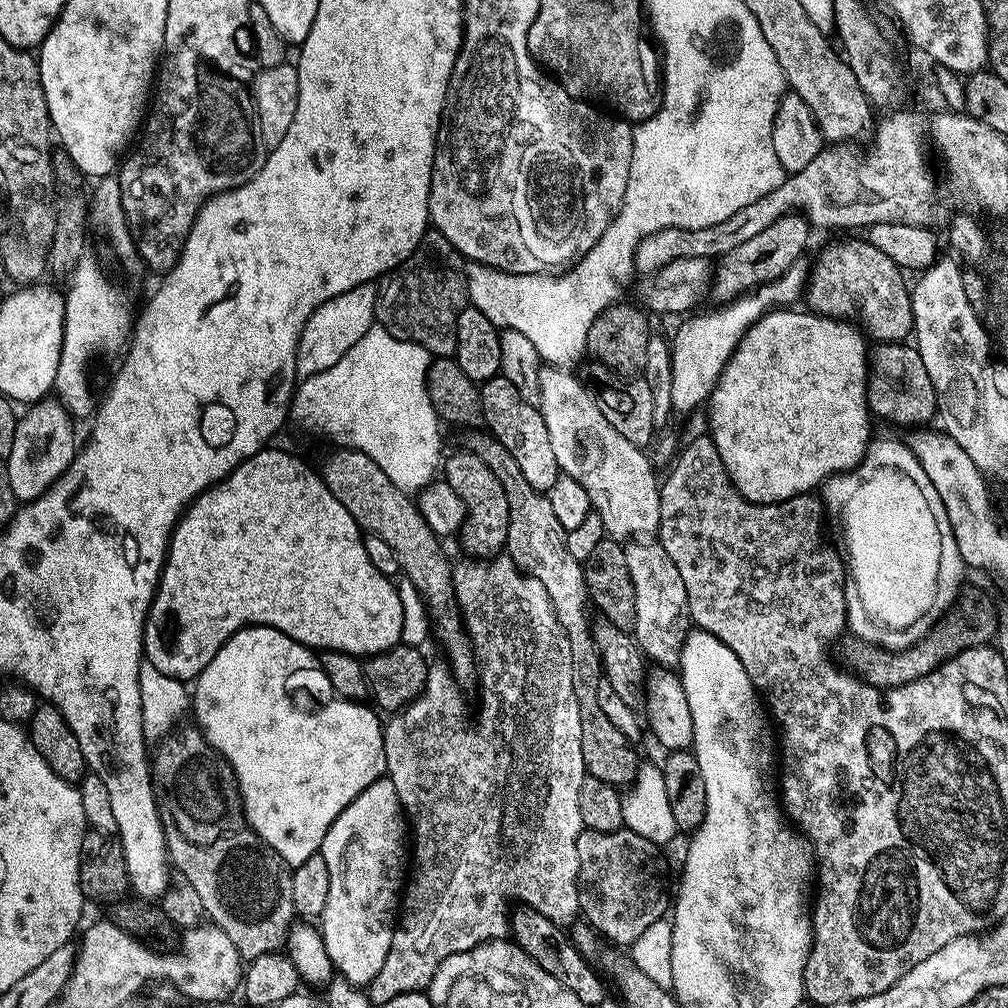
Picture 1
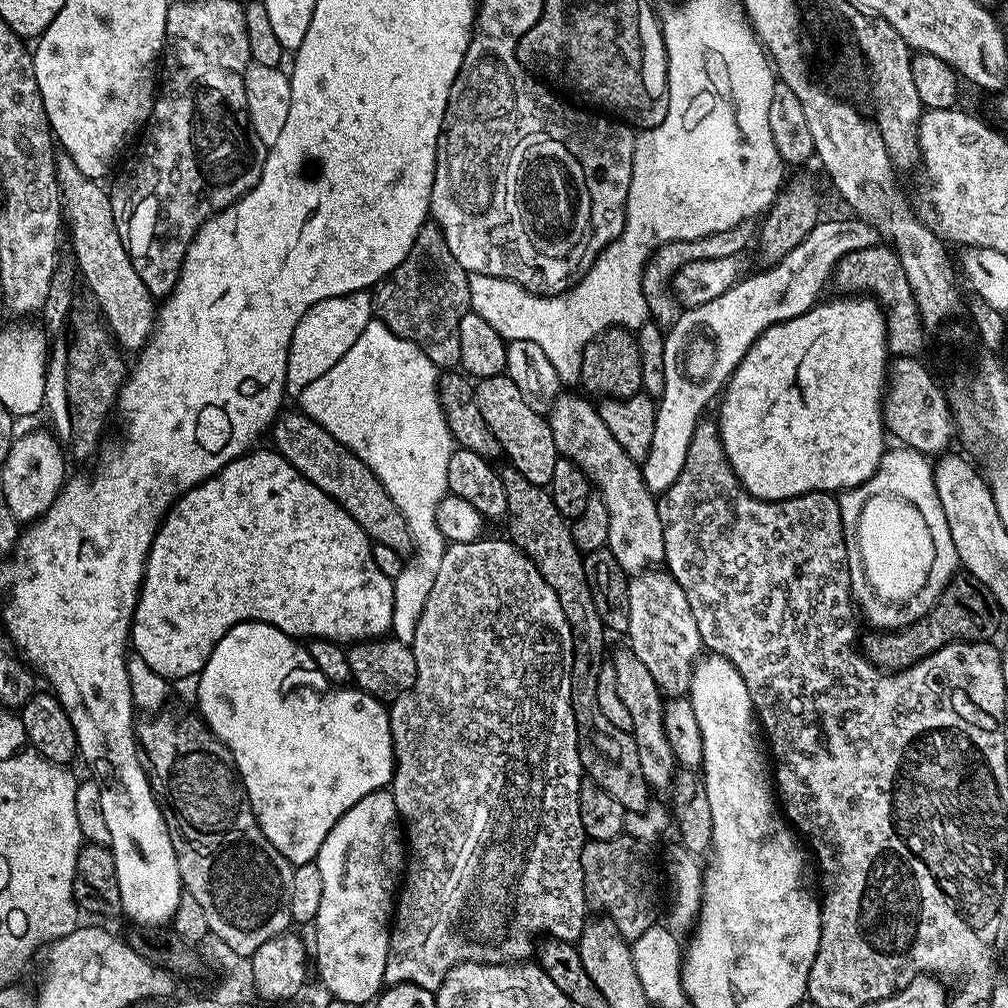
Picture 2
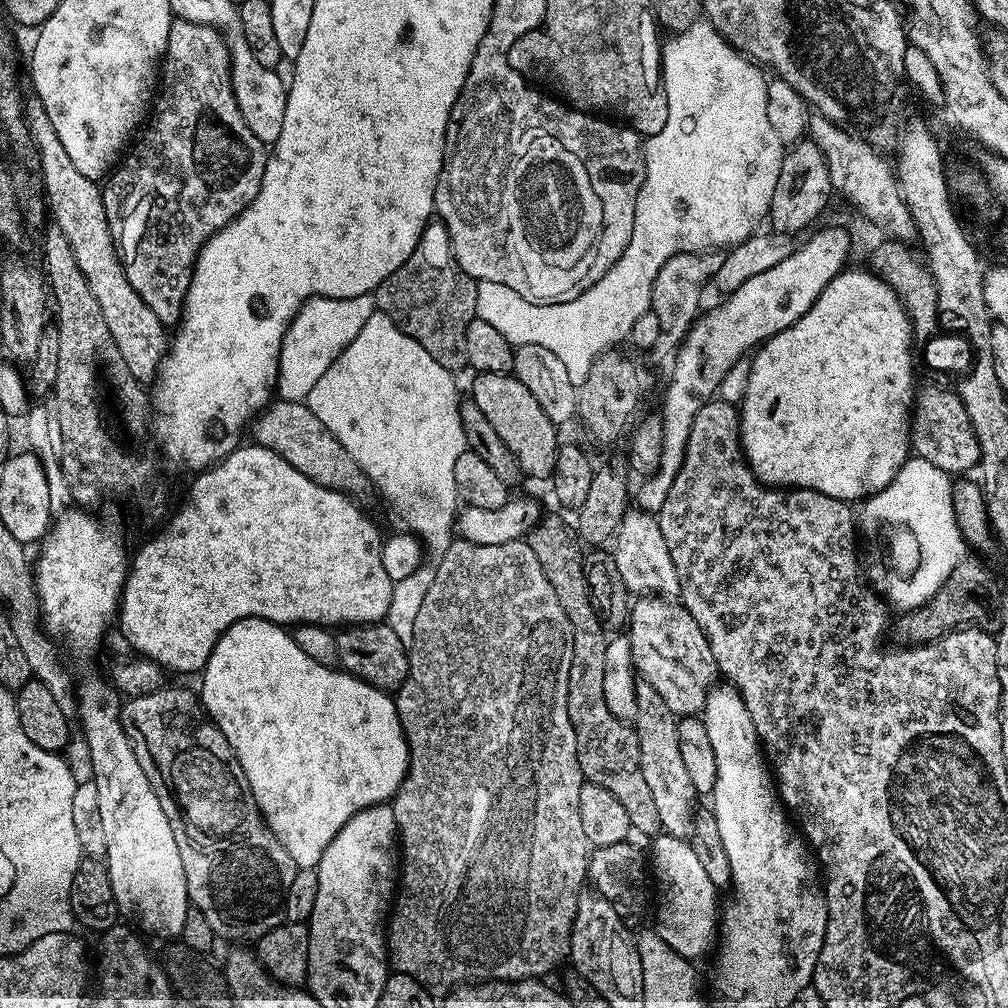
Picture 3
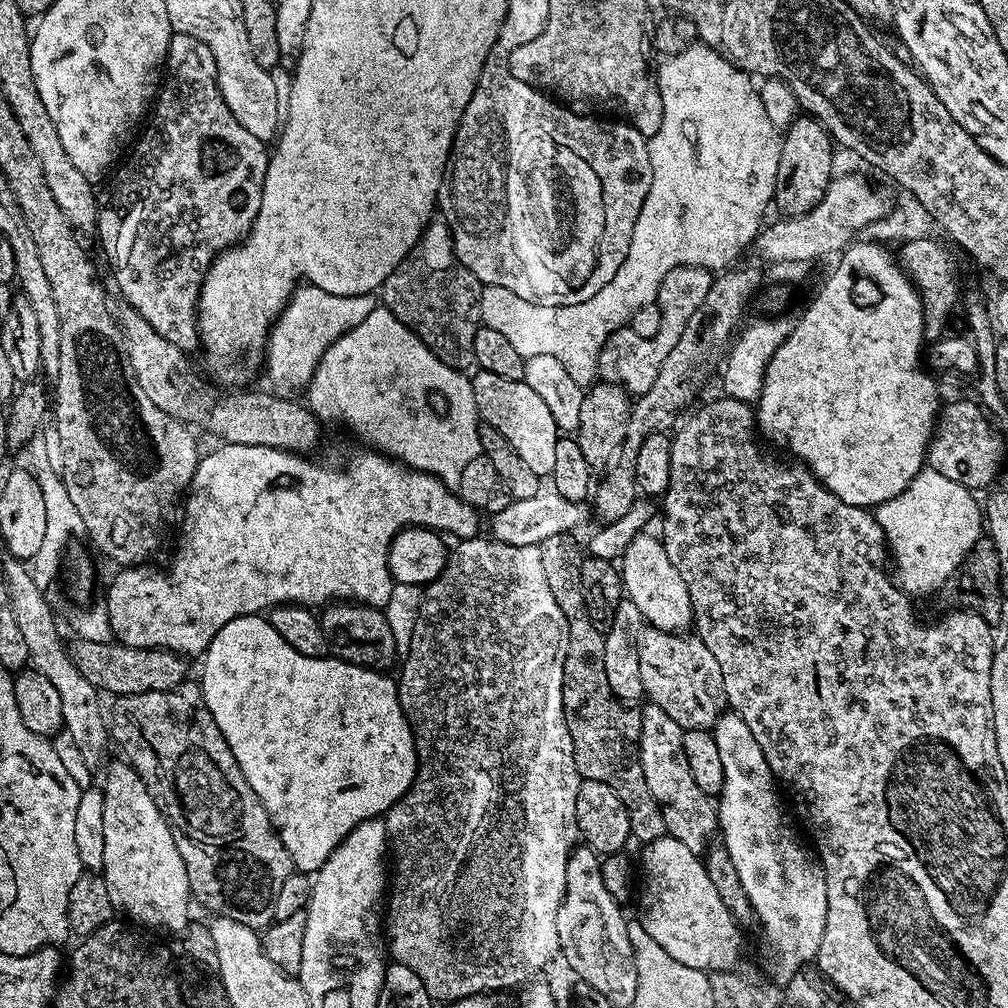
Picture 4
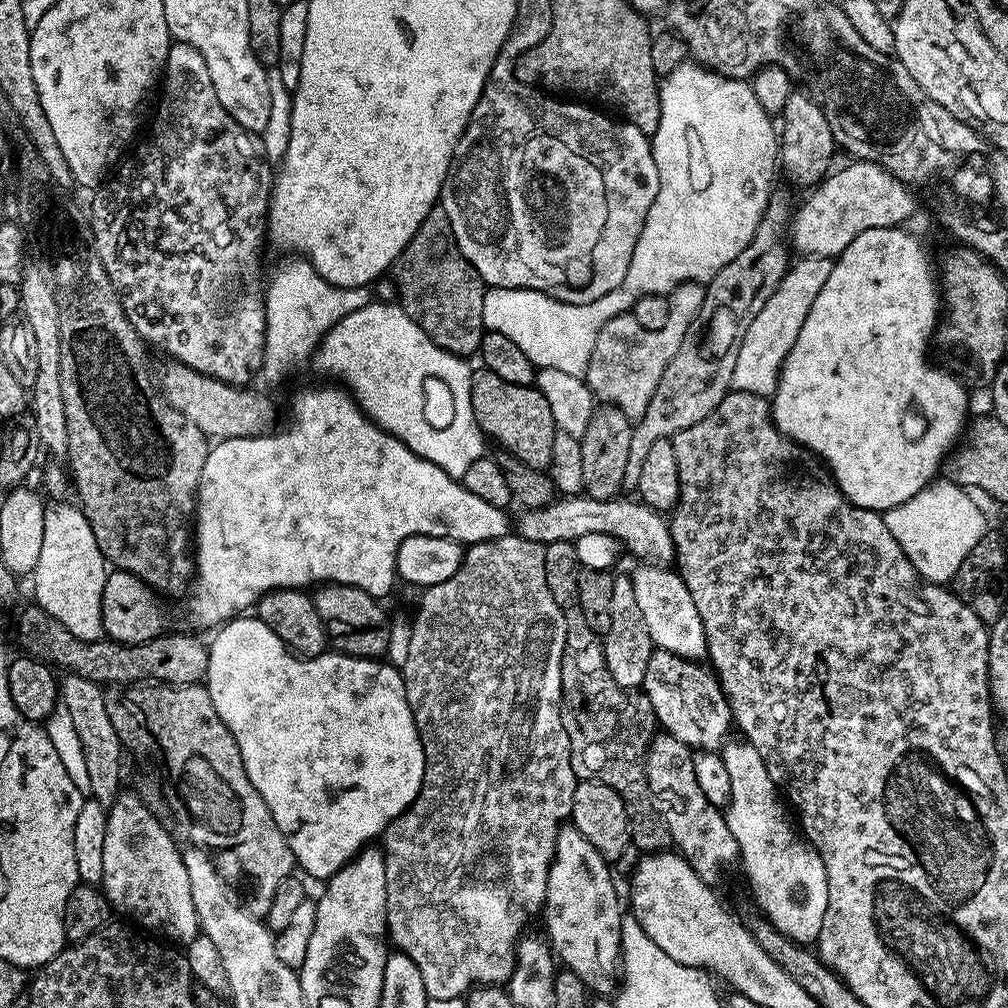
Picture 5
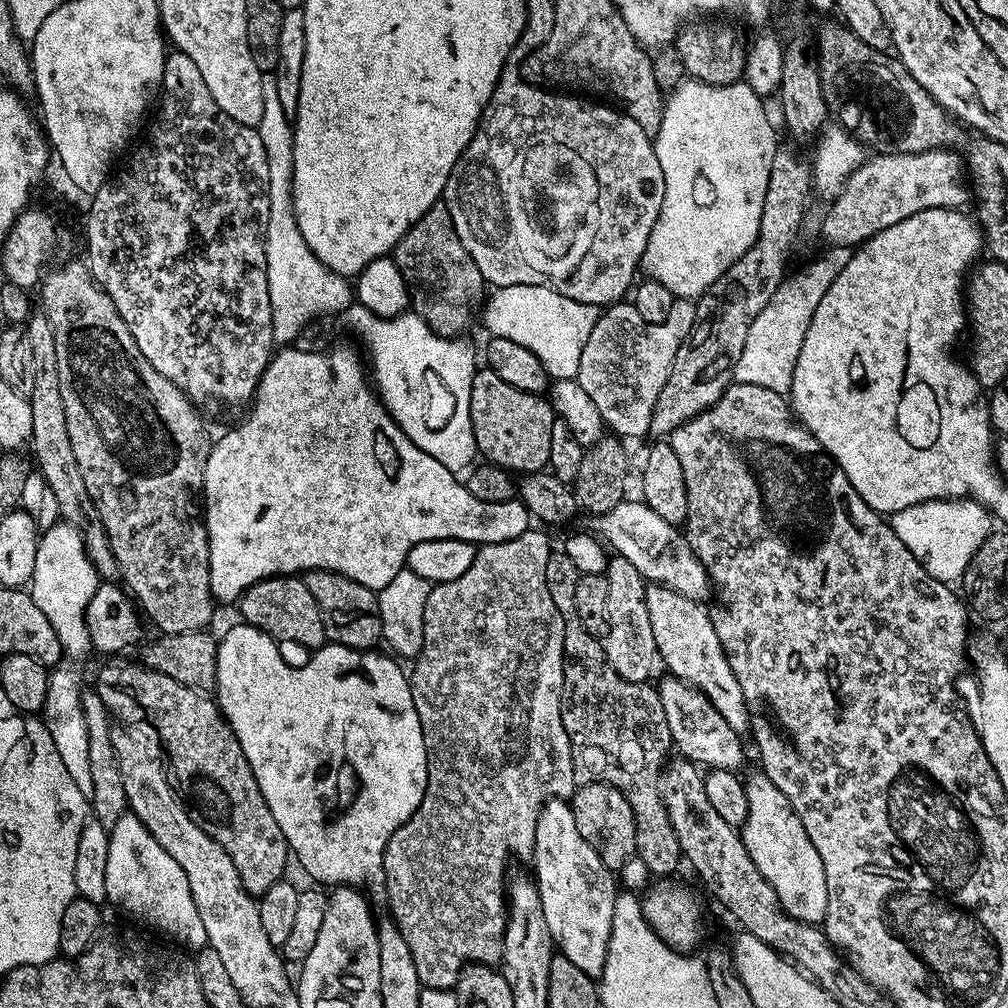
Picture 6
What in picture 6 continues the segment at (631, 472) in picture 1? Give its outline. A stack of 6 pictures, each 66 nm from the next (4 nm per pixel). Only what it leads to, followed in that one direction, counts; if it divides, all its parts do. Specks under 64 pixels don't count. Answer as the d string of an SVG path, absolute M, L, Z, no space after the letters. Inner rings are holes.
M649 583L644 589L644 601L646 610L650 610L650 626L654 626L654 642L663 667L665 664L671 675L697 688L712 703L714 710L726 718L732 729L747 733L747 728L748 731L750 728L749 705L738 686L738 678L734 678L734 670L730 670L730 662L726 662L711 615L707 611L704 613L697 601L678 594L672 588L665 588L663 584Z

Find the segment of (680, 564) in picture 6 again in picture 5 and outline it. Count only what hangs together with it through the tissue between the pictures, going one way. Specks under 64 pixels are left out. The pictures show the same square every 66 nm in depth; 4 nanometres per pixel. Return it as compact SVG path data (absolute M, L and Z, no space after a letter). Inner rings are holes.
M583 494L557 498L541 508L530 508L521 511L520 521L515 521L515 531L522 538L539 544L553 544L559 540L575 542L584 534L610 534L620 540L623 547L634 555L651 558L661 566L673 563L676 548L672 545L672 530L669 521L661 513L649 508L643 502L632 500L595 500Z

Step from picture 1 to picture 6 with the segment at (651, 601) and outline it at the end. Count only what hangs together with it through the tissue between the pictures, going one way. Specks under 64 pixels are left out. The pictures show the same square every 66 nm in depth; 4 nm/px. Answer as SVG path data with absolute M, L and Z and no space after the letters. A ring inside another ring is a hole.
M668 674L665 677L658 685L658 691L662 710L666 710L666 722L670 726L675 751L683 759L690 760L705 769L721 768L727 772L739 773L740 767L744 764L741 733L732 729L726 718L722 718L718 710L714 710L712 703L697 688L674 675Z

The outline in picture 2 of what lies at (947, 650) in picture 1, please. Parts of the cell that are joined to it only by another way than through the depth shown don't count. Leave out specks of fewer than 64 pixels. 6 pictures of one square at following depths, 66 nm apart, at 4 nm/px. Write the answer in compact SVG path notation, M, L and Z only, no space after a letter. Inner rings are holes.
M957 574L944 587L944 592L936 600L931 610L913 624L895 630L868 630L862 636L862 651L871 664L885 670L907 668L922 658L934 654L934 650L942 650L942 646L952 644L955 640L991 641L992 635L1000 628L1002 613L1000 604L990 594L978 578L967 574Z

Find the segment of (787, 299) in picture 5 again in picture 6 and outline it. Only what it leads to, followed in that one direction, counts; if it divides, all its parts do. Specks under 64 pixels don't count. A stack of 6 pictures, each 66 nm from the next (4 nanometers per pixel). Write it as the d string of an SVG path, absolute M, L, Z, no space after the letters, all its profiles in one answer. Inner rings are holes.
M836 244L825 249L822 257L812 261L810 266L785 277L774 297L747 328L741 357L732 367L735 383L763 386L783 396L791 391L794 366L797 365L798 354L801 353L802 342L809 330L814 310L855 252L853 248Z

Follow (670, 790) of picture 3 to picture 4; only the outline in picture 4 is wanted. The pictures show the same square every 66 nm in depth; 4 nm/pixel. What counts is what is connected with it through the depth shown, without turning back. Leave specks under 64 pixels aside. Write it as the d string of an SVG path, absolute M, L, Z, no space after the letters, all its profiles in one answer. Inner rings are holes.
M648 702L643 707L639 709L640 761L642 762L642 774L646 774L646 786L650 786L650 794L654 794L654 798L660 804L667 835L682 842L689 850L697 854L703 853L718 832L717 805L713 797L702 794L702 786L694 782L694 774L690 774L690 766L686 762L684 753L685 729L680 728L678 722L674 722L674 718L670 718L670 714L662 711L657 704Z

